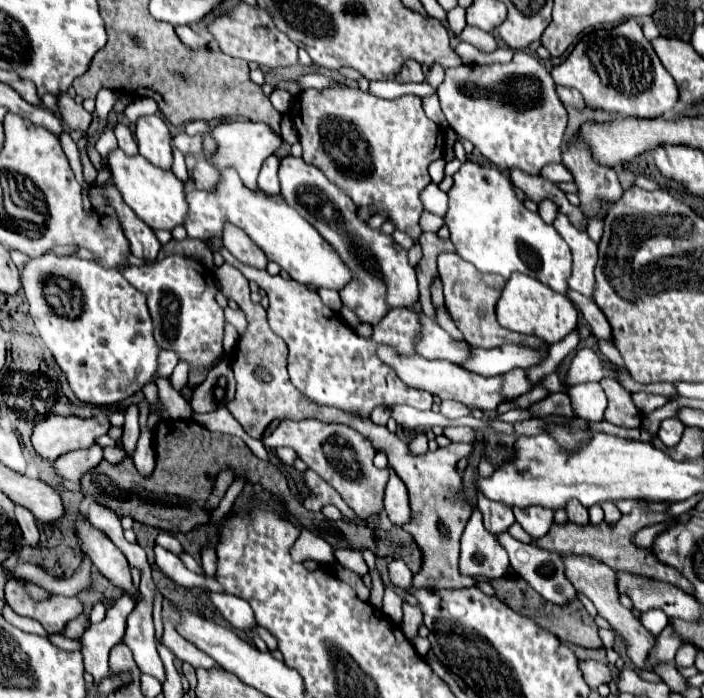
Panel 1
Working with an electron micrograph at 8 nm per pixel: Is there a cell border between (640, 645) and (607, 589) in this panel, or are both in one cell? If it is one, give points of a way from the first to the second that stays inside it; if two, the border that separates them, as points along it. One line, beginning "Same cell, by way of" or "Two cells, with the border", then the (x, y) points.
Same cell, by way of (619, 619)

